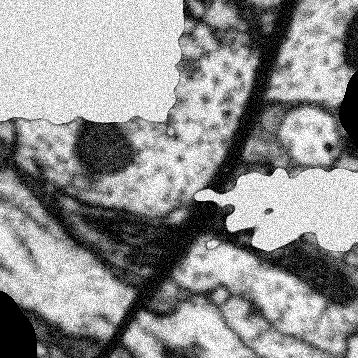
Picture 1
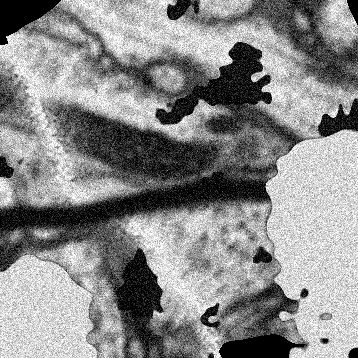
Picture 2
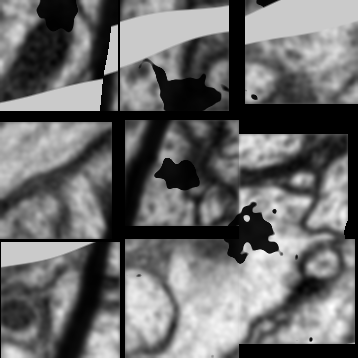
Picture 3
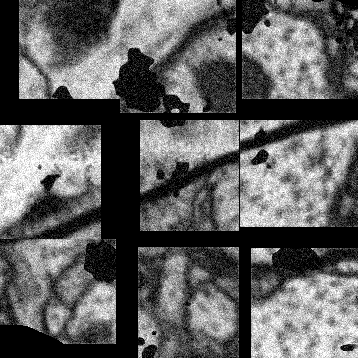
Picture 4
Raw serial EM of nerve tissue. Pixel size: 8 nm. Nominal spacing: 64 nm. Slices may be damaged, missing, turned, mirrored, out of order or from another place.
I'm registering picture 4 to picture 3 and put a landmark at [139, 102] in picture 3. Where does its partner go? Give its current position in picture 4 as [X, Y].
[312, 189]

